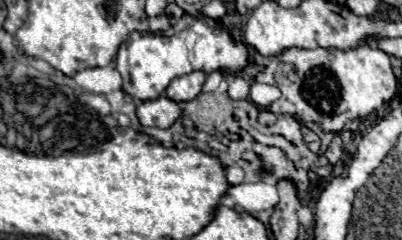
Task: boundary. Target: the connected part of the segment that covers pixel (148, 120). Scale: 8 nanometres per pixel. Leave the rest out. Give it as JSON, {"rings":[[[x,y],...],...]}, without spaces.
{"rings":[[[160,95],[158,99],[142,101],[136,109],[136,115],[142,125],[168,129],[182,115],[182,109],[176,103],[172,103],[172,99],[168,99],[166,95]]]}

